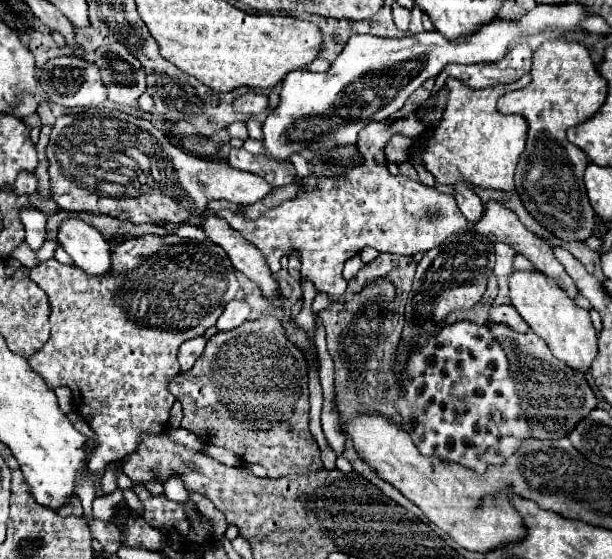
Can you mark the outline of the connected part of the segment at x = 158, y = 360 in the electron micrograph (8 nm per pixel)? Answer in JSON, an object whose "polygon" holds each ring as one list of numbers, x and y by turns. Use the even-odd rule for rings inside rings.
{"polygon":[[157,235,129,237,129,239,125,239,123,243,119,243,115,247,115,251,111,253,111,261,113,261,113,271,107,277,91,277,85,271,81,271,79,267,67,267,67,265,61,265,59,261,55,261,55,259,47,259,47,261,43,261,37,267,29,269,29,276,47,293,47,297,51,301,51,309,53,309,51,311,51,317,49,317,51,339,45,343,45,347,39,353,35,353,29,359,29,365,31,365,31,369,37,375,43,377,43,381,47,383,49,389,57,389,61,385,63,387,69,387,71,393,73,393,75,409,83,415,83,419,89,423,89,427,97,433,99,447,95,451,91,451,89,465,87,465,87,469,95,475,95,481,93,481,95,483,95,497,103,497,105,495,101,491,101,477,103,477,105,467,109,463,113,463,117,459,123,459,127,453,133,453,135,447,139,445,139,437,143,433,161,433,167,427,169,411,171,411,171,407,175,403,175,397,167,391,167,383,169,383,169,379,173,379,179,373,179,363,177,363,177,349,179,349,179,345,185,343,187,339,193,339,193,337,203,335,209,327,213,327,217,323,217,319,221,317,225,305,235,297,235,293,239,289,239,283,237,283,237,277,233,273,233,265,229,261,229,257,215,243,189,241,189,239,181,239,177,235,171,235,171,237,157,237]]}

